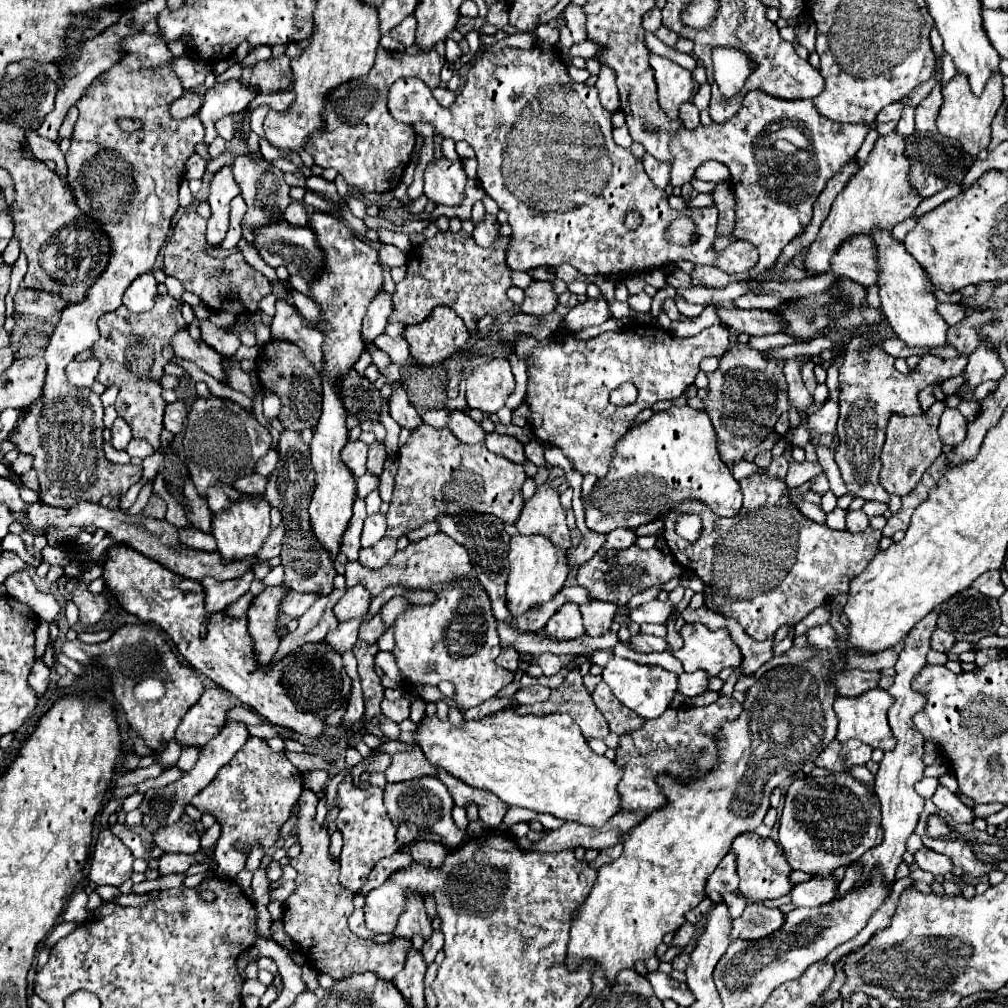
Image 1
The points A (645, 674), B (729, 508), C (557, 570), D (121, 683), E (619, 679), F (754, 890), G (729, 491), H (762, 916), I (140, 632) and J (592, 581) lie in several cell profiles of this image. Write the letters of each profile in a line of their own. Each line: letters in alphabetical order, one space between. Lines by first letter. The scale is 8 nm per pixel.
A E
B G
C
D I
F
H
J

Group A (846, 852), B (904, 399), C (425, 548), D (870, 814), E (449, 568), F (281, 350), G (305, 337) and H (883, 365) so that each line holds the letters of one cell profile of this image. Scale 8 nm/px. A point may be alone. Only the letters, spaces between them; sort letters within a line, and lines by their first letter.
A D
B H
C E
F
G

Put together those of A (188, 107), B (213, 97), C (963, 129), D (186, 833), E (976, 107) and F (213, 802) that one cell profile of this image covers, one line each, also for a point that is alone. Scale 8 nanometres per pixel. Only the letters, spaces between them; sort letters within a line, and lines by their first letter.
A
B
C E
D
F

